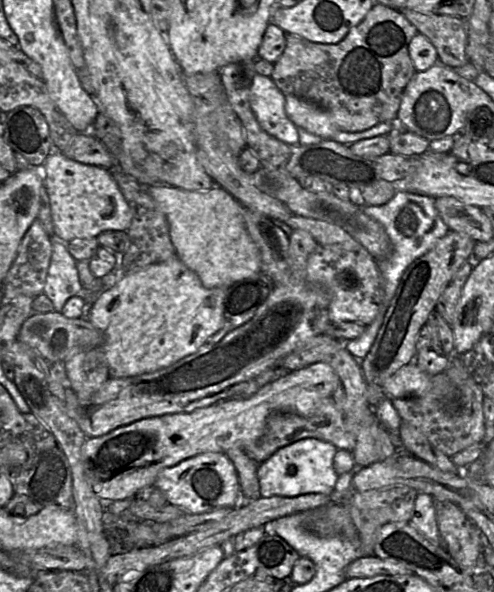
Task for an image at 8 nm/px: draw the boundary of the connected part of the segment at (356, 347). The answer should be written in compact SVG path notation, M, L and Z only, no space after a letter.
M397 191L394 197L386 204L380 206L364 206L363 212L379 222L385 229L392 244L391 254L380 260L379 271L383 278L384 297L381 309L374 321L365 327L365 331L358 338L347 341L347 350L357 359L361 360L369 352L377 333L383 323L383 319L389 302L405 270L419 257L430 251L437 242L447 234L449 228L444 223L435 207L435 198L407 191Z

